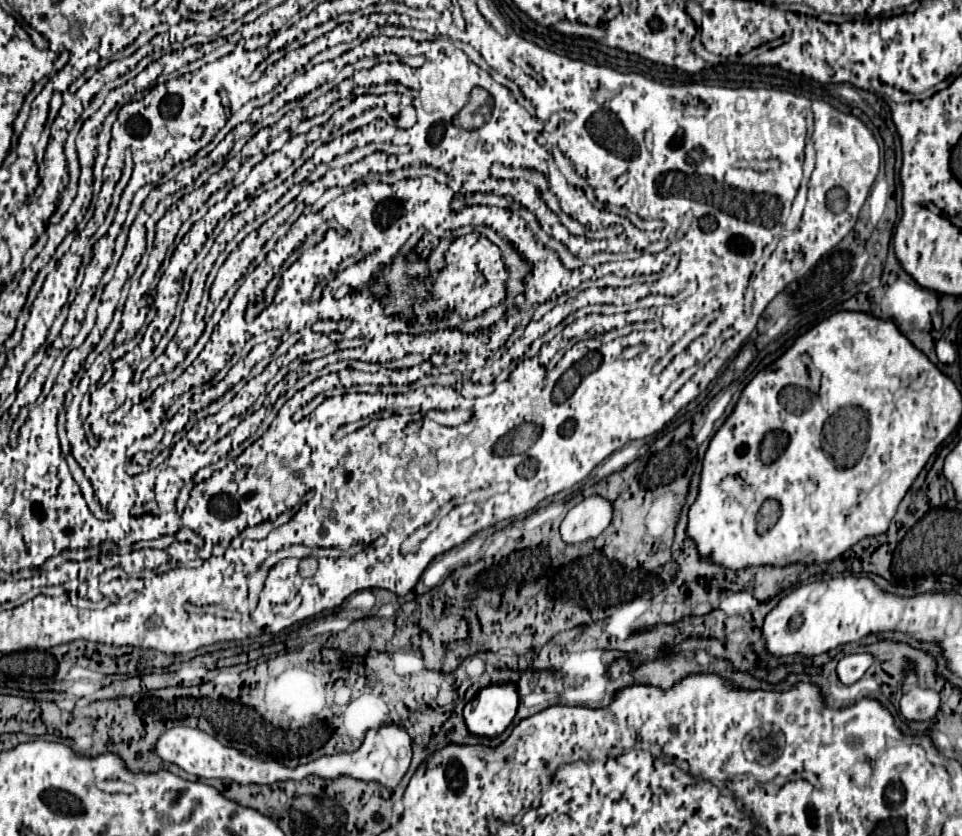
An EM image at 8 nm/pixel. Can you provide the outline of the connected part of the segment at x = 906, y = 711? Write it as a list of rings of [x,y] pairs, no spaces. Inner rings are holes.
[[[915,670],[907,674],[903,688],[905,688],[905,694],[901,698],[901,714],[913,722],[933,720],[941,704],[939,694],[919,688],[915,684]]]

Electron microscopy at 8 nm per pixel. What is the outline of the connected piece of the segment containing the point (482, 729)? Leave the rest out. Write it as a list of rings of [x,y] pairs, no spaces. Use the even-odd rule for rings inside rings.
[[[513,684],[483,688],[463,710],[469,734],[479,738],[497,738],[515,718],[517,690]]]

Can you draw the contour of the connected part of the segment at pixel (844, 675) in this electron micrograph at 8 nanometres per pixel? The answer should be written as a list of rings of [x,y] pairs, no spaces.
[[[851,654],[851,656],[843,656],[837,664],[837,678],[843,684],[853,684],[857,682],[865,670],[871,666],[873,656],[871,654]]]

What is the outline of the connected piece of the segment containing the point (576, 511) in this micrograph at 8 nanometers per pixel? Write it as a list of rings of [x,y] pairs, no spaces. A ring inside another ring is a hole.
[[[589,496],[569,510],[561,522],[561,538],[567,544],[585,542],[599,536],[611,522],[613,506],[601,496]]]

